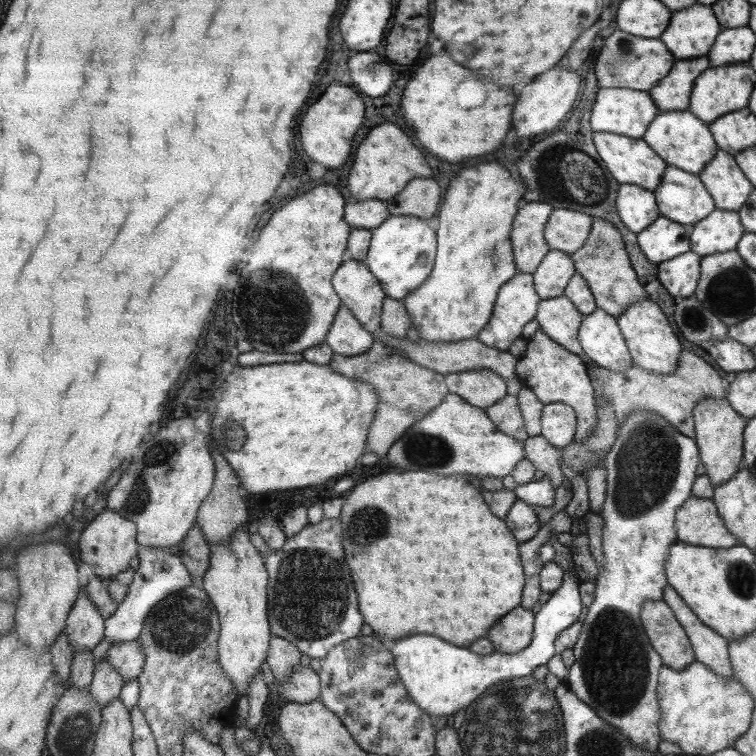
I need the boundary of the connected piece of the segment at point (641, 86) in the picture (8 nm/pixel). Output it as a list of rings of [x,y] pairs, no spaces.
[[[617,28],[610,38],[606,38],[606,42],[604,42],[602,50],[597,56],[595,66],[597,84],[600,89],[632,89],[648,93],[672,70],[674,58],[660,40],[632,38],[632,36],[634,35]]]

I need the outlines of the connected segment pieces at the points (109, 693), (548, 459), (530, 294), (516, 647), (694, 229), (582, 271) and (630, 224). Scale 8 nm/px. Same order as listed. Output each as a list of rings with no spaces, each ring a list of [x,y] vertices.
[[[106,658],[95,664],[93,681],[89,689],[102,708],[119,696],[124,685],[125,680],[120,676],[117,668],[106,661]]]
[[[542,435],[528,437],[524,444],[526,458],[534,465],[535,470],[544,472],[555,488],[564,485],[567,478],[560,469],[559,449],[552,446]]]
[[[516,274],[508,283],[504,283],[499,290],[498,300],[495,302],[494,316],[488,321],[486,328],[479,332],[476,338],[498,350],[508,351],[510,344],[520,338],[522,328],[539,312],[542,299],[535,289],[533,274]]]
[[[518,606],[520,610],[512,610],[508,618],[502,618],[492,630],[488,630],[489,641],[496,652],[502,654],[516,654],[532,642],[532,628],[534,626],[534,614],[530,609]]]
[[[720,210],[689,228],[691,252],[708,257],[736,251],[746,227],[737,212]]]
[[[596,218],[591,226],[591,234],[583,249],[571,255],[572,261],[580,276],[587,280],[599,309],[615,316],[618,320],[632,305],[648,298],[649,294],[638,281],[631,263],[630,252],[627,251],[623,234],[608,220]]]
[[[623,184],[618,188],[617,198],[619,217],[634,234],[643,232],[662,216],[654,192],[644,187]]]

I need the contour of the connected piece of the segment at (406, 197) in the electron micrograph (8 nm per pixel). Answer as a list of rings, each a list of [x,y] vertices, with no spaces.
[[[413,178],[408,184],[387,200],[392,215],[416,215],[430,218],[438,212],[442,188],[430,178]]]

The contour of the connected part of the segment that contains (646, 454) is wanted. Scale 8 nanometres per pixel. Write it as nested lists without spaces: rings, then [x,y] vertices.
[[[634,409],[627,414],[627,417],[621,422],[616,437],[615,444],[607,452],[604,458],[605,469],[607,470],[607,498],[603,502],[603,509],[601,512],[604,518],[603,535],[602,535],[602,552],[604,554],[603,566],[599,568],[598,576],[595,580],[594,600],[589,608],[583,627],[578,635],[576,644],[571,648],[575,656],[574,664],[569,668],[569,673],[564,680],[564,684],[568,685],[572,691],[575,691],[576,696],[585,702],[599,718],[602,718],[606,723],[612,724],[616,727],[624,737],[628,738],[634,747],[646,751],[646,753],[658,752],[658,746],[662,741],[662,734],[660,734],[660,716],[661,704],[657,694],[657,687],[659,686],[659,673],[663,668],[661,656],[654,650],[651,642],[647,638],[642,621],[643,604],[648,601],[663,600],[663,590],[668,586],[668,578],[665,573],[665,562],[669,558],[671,546],[678,540],[678,528],[675,526],[675,514],[678,510],[686,504],[692,495],[692,485],[695,484],[696,468],[702,462],[699,453],[699,445],[693,438],[686,438],[675,426],[672,426],[668,419],[661,417],[656,411],[647,411],[646,409]]]

